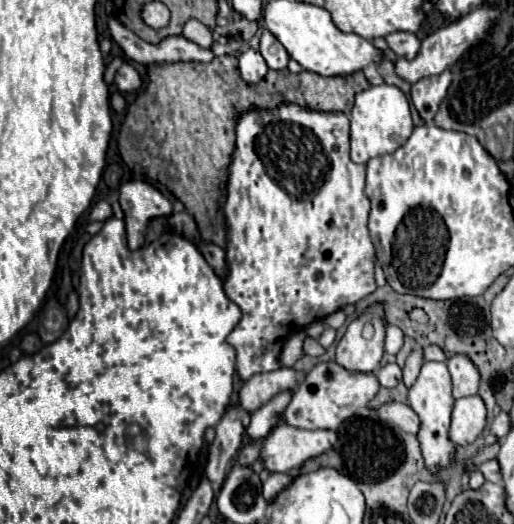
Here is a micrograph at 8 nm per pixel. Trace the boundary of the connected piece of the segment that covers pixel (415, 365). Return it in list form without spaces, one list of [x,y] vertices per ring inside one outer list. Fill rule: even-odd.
[[[415,348],[409,356],[407,356],[407,362],[405,362],[405,366],[403,366],[403,382],[405,382],[405,386],[411,386],[413,382],[415,382],[415,378],[417,378],[417,374],[419,374],[419,370],[421,370],[421,366],[423,366],[423,348]]]

